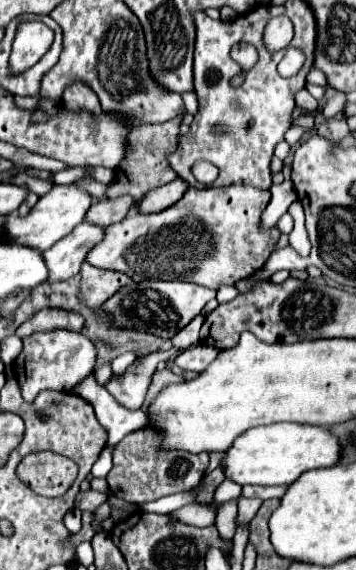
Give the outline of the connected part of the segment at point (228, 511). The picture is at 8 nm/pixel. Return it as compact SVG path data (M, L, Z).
M237 499L225 501L219 509L217 509L217 519L215 525L219 529L219 535L223 539L233 539L235 535L235 519L237 519Z

